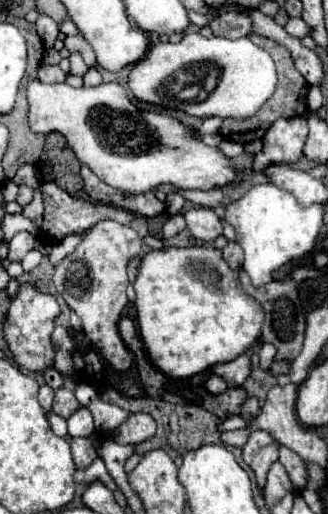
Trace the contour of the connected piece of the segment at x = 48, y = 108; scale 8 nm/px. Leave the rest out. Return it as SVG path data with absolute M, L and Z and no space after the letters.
M32 79L26 87L28 95L28 125L34 133L50 133L58 131L66 137L68 145L74 149L80 163L86 163L94 175L98 175L110 187L128 191L128 193L144 193L152 191L162 183L176 185L180 189L212 189L224 187L238 179L238 173L232 169L230 159L224 157L216 147L208 147L202 141L192 137L192 131L178 123L176 119L160 113L142 113L138 111L128 95L126 89L118 83L102 83L98 87L80 87L74 89L66 83L40 83Z

